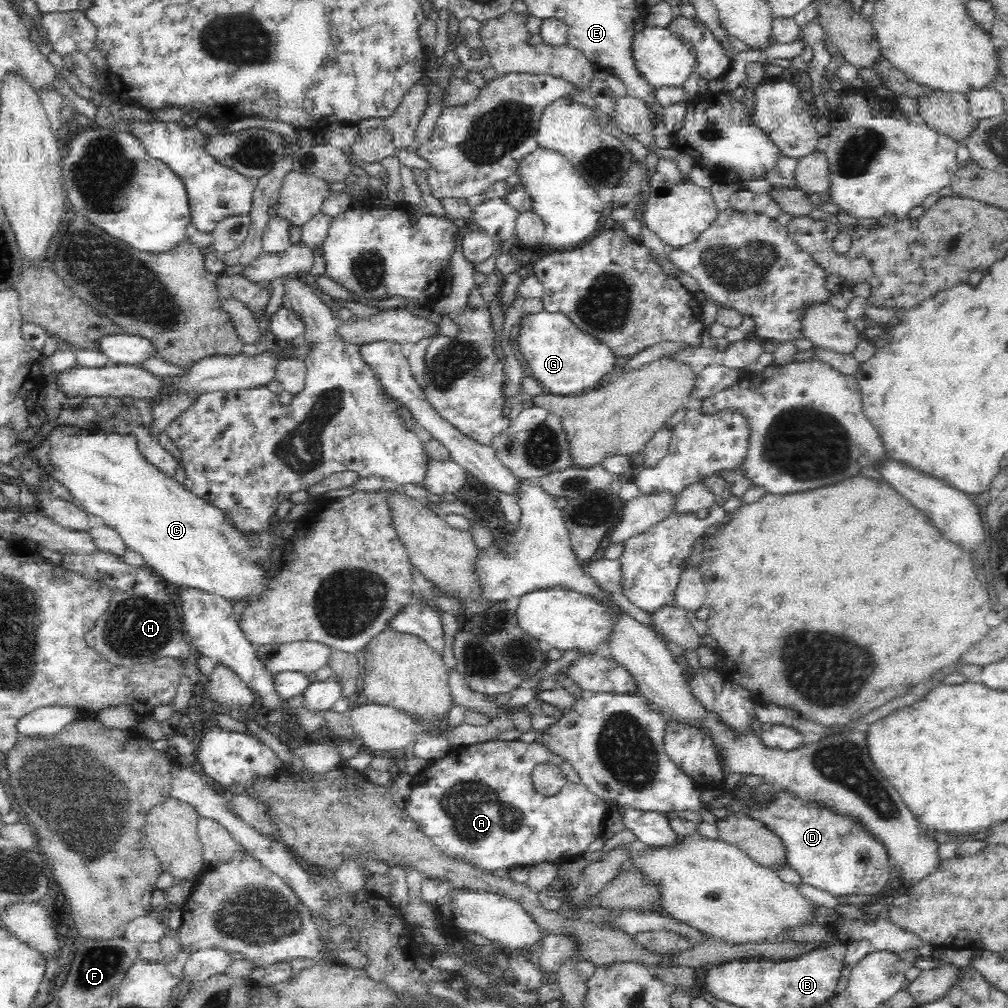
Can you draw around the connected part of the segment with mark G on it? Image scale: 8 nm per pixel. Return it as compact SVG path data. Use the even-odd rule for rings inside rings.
M542 310L538 314L526 314L520 317L520 335L516 341L516 353L523 358L527 372L534 379L542 383L545 394L554 394L558 396L579 395L597 388L603 383L608 375L618 370L618 355L596 336L587 334L562 313L551 313Z

